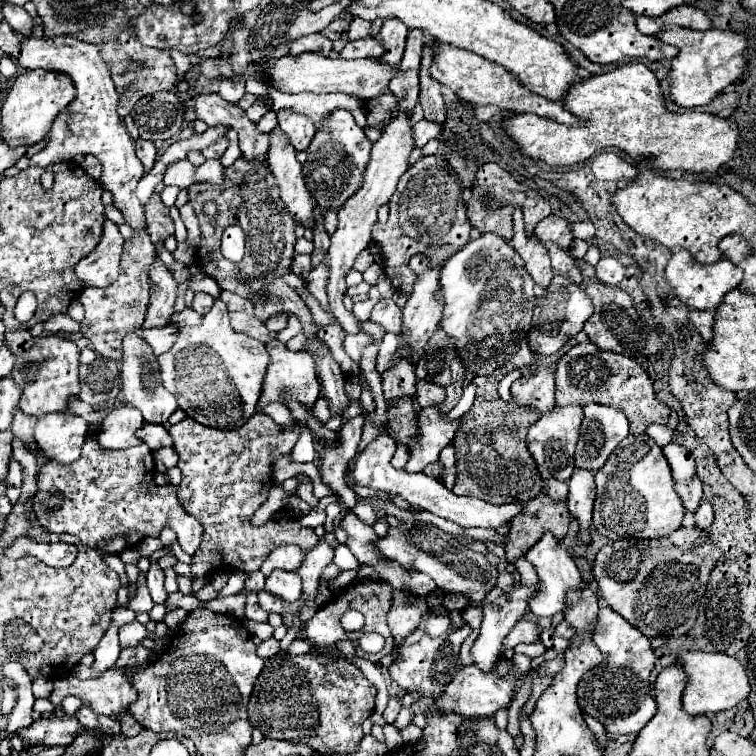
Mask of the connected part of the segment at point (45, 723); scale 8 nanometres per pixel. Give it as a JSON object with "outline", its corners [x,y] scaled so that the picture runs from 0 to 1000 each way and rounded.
{"outline":[[[66,947],[66,950],[53,950],[42,955],[42,960],[24,966],[24,974],[34,981],[34,987],[45,984],[61,984],[63,989],[69,987],[90,987],[106,971],[108,960],[101,952],[101,947]]]}

